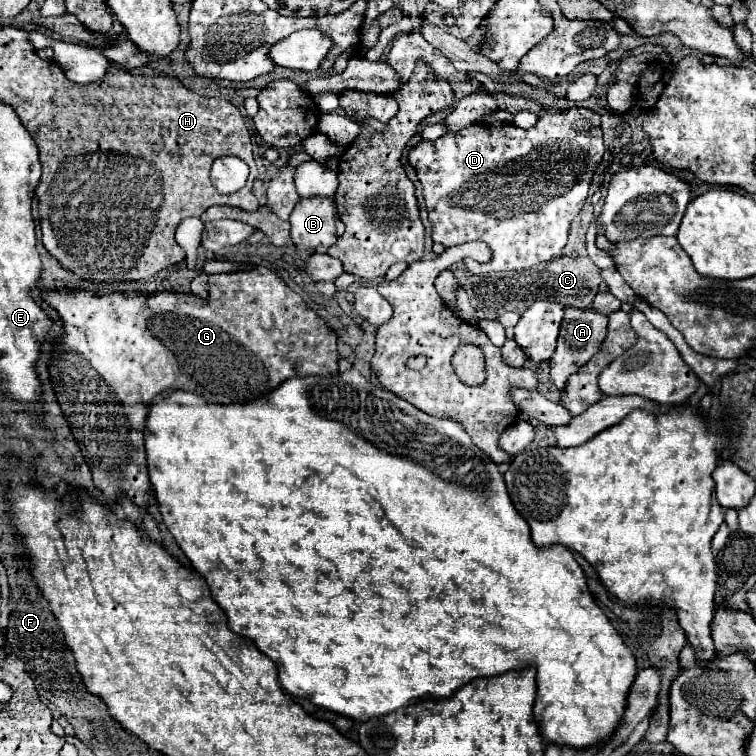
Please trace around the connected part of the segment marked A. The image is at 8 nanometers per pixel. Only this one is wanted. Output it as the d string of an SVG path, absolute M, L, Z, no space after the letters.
M570 307L566 311L566 317L560 327L558 347L552 355L552 359L548 361L550 363L550 377L552 377L554 385L558 387L558 391L564 391L568 377L572 373L576 373L582 365L586 365L600 351L606 333L608 333L608 317L606 315L600 315L600 313L594 313L588 309L582 311L582 309L574 309L574 307Z

